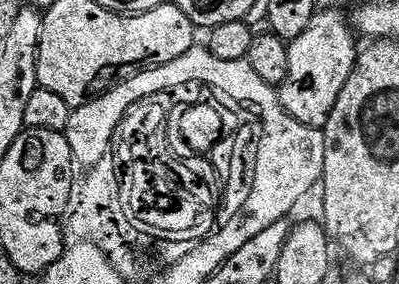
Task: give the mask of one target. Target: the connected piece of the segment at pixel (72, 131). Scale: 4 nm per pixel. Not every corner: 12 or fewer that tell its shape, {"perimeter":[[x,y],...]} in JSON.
{"perimeter":[[189,53],[140,69],[63,126],[72,162],[111,154],[127,110],[193,84]]}

